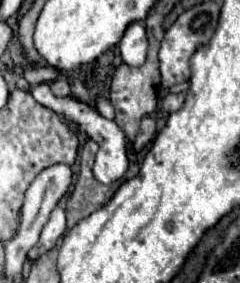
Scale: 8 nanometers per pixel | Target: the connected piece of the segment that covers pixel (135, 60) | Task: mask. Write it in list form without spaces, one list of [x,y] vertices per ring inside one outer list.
[[[132,22],[126,28],[118,48],[120,48],[122,60],[128,66],[142,66],[146,62],[146,50],[148,50],[148,38],[146,38],[144,26],[140,22]]]

